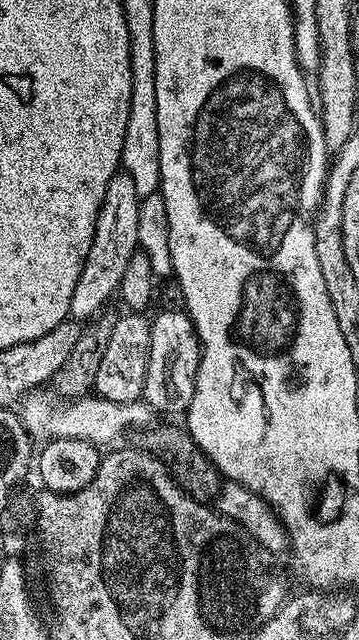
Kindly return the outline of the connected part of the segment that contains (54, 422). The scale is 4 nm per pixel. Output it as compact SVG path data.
M36 389L29 392L24 399L20 400L19 414L25 432L34 441L82 439L94 443L98 449L109 449L120 444L117 442L128 431L139 430L140 432L148 428L155 419L155 412L143 401L116 403L100 397L60 397L49 389Z

